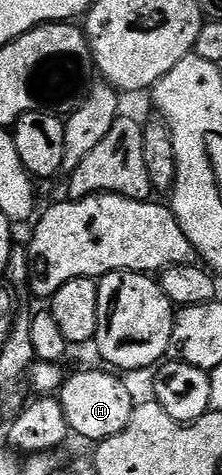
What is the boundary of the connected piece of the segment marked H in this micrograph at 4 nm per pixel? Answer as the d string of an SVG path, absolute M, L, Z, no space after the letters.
M82 369L71 377L69 374L56 394L64 407L64 419L71 434L91 443L107 441L112 435L123 433L128 427L128 419L132 419L136 404L136 398L130 394L129 387L118 378L121 376L117 372L102 369Z

